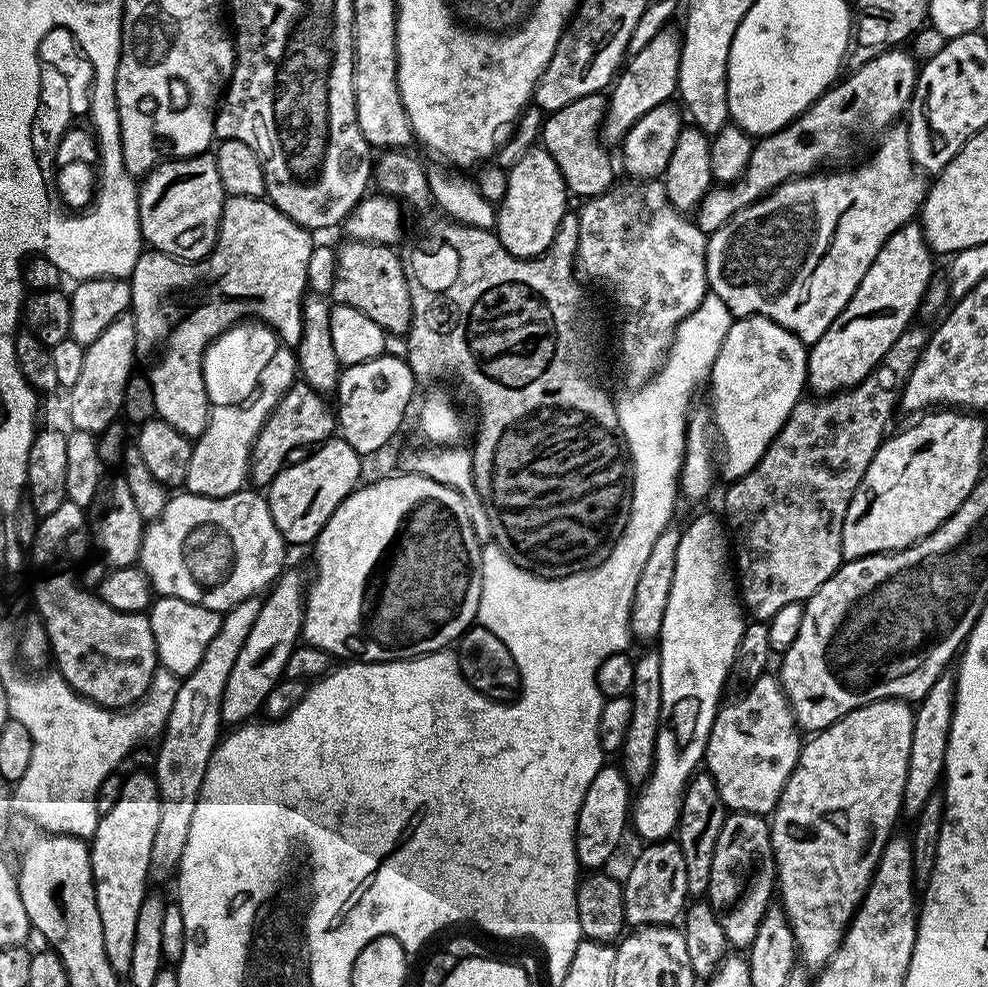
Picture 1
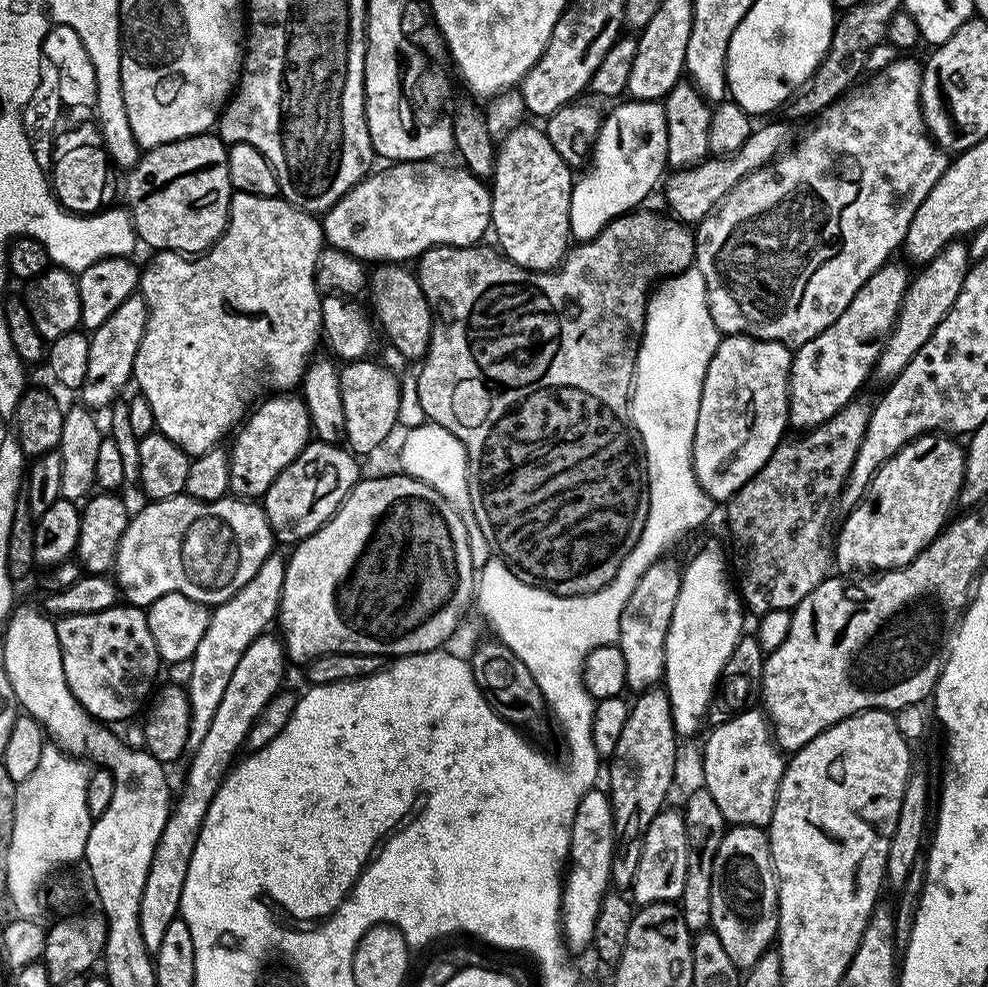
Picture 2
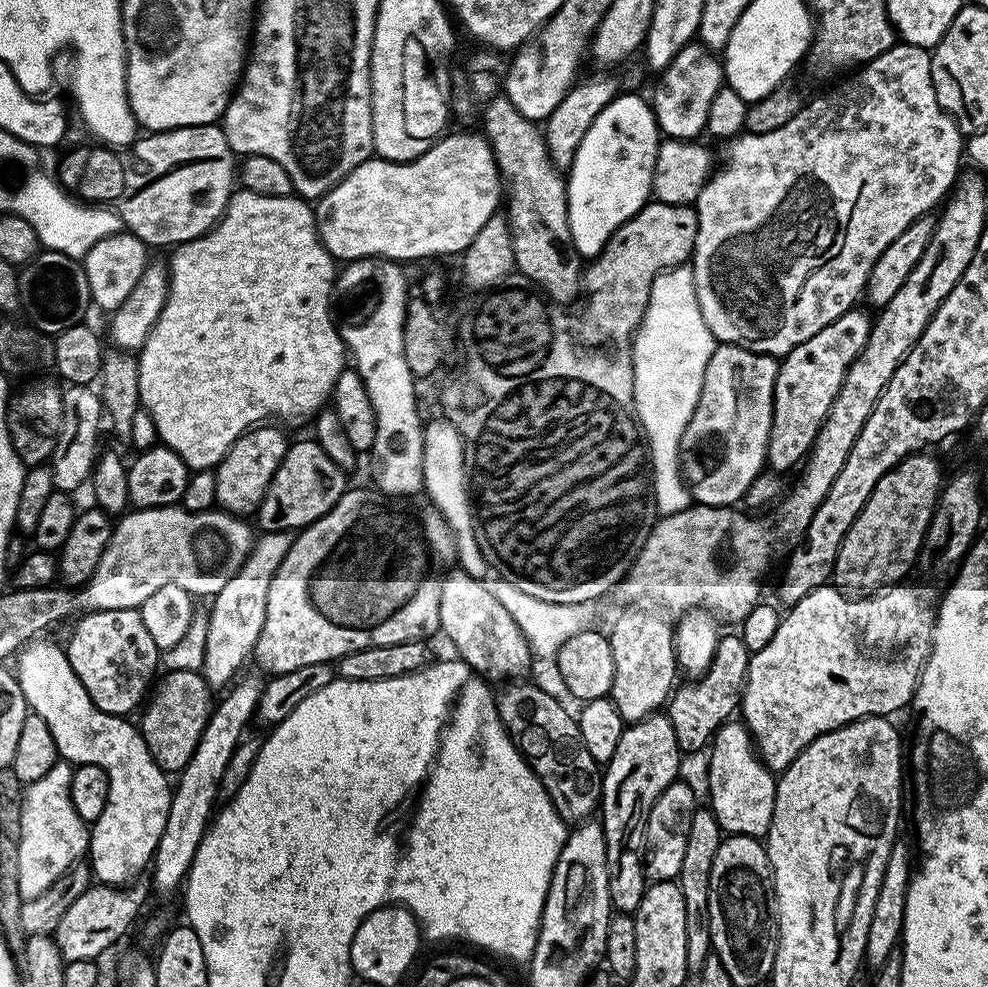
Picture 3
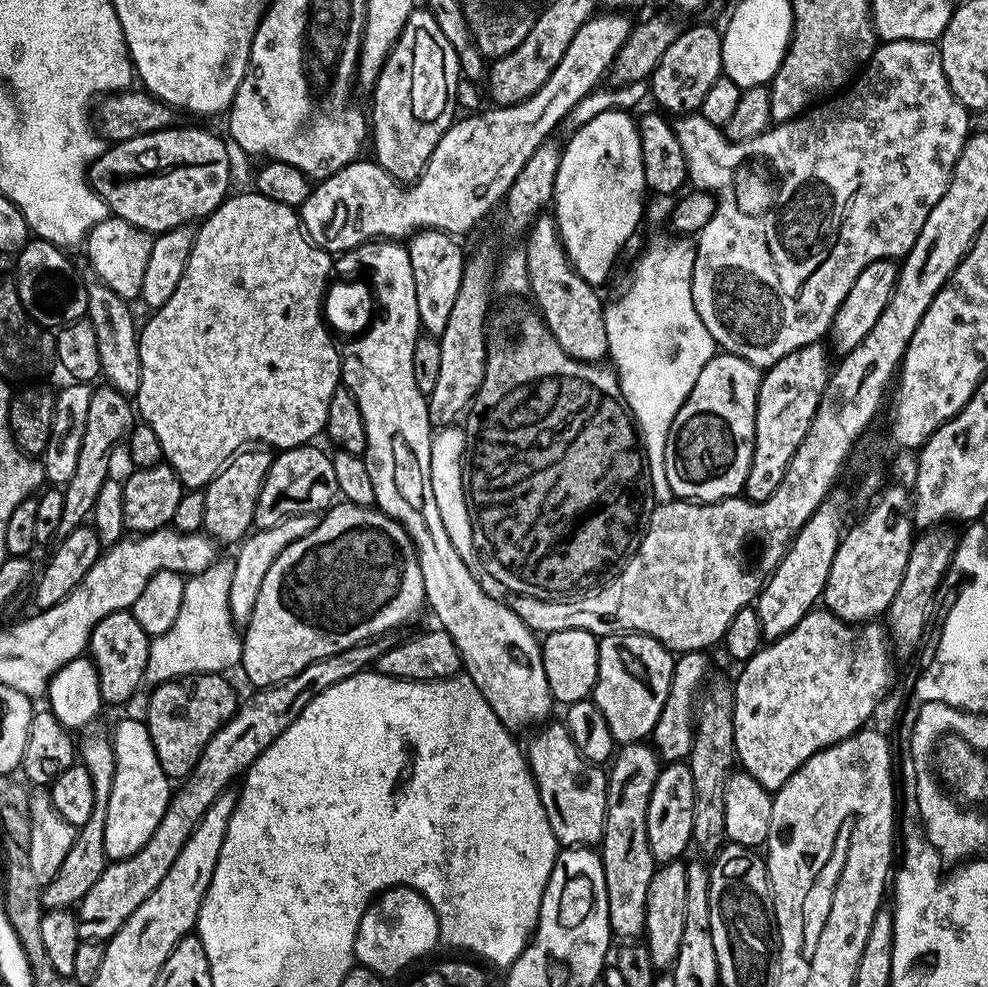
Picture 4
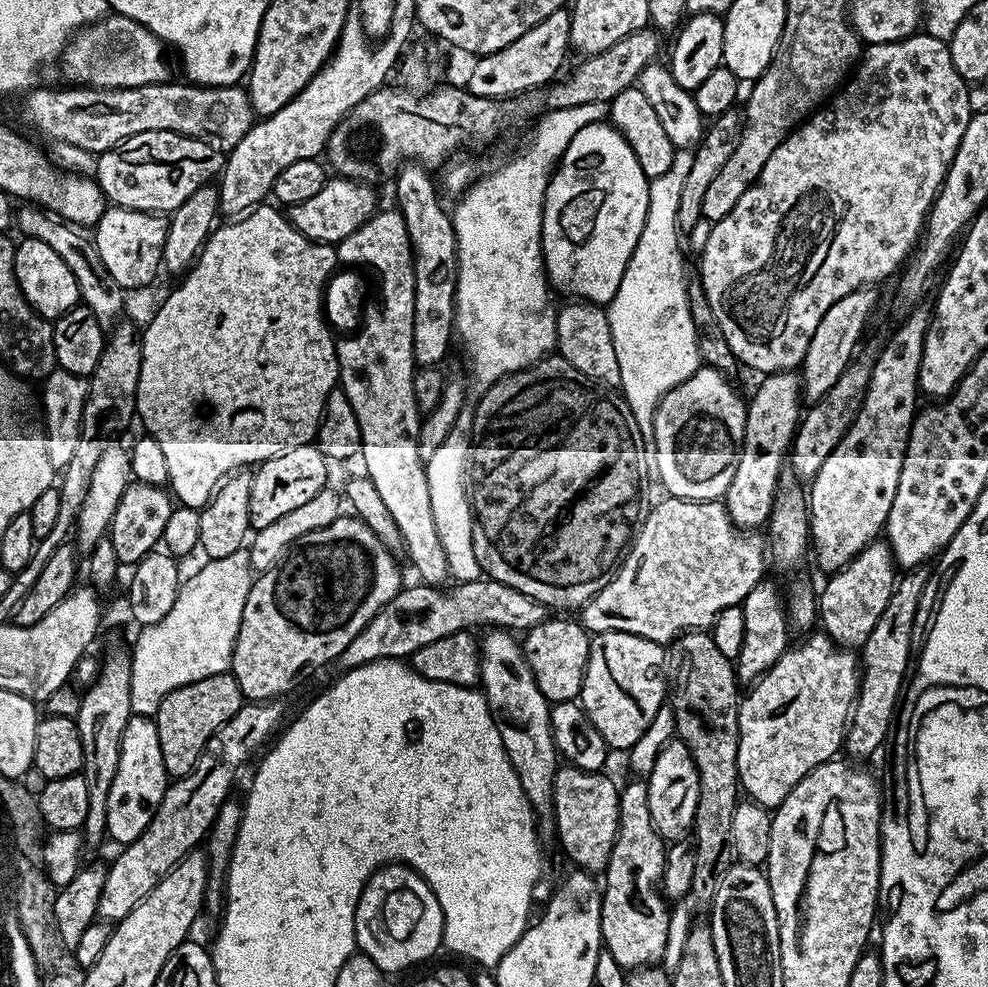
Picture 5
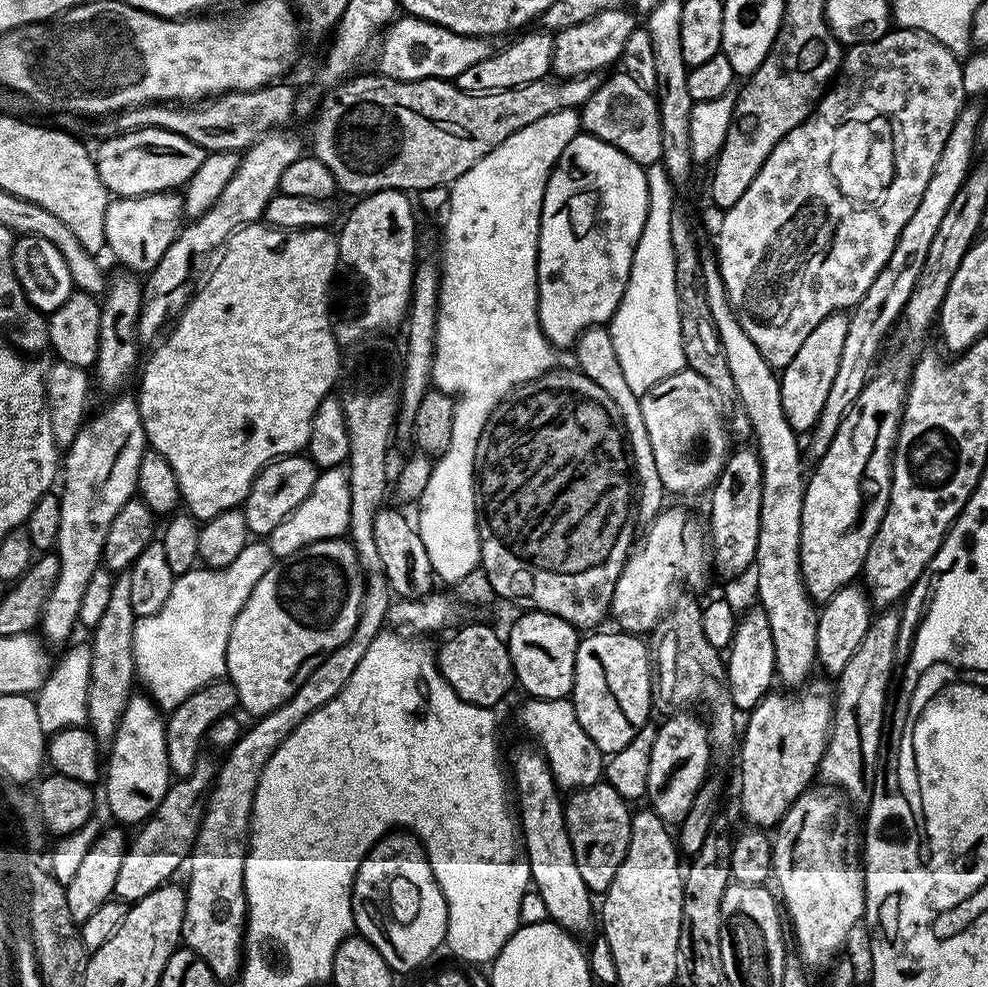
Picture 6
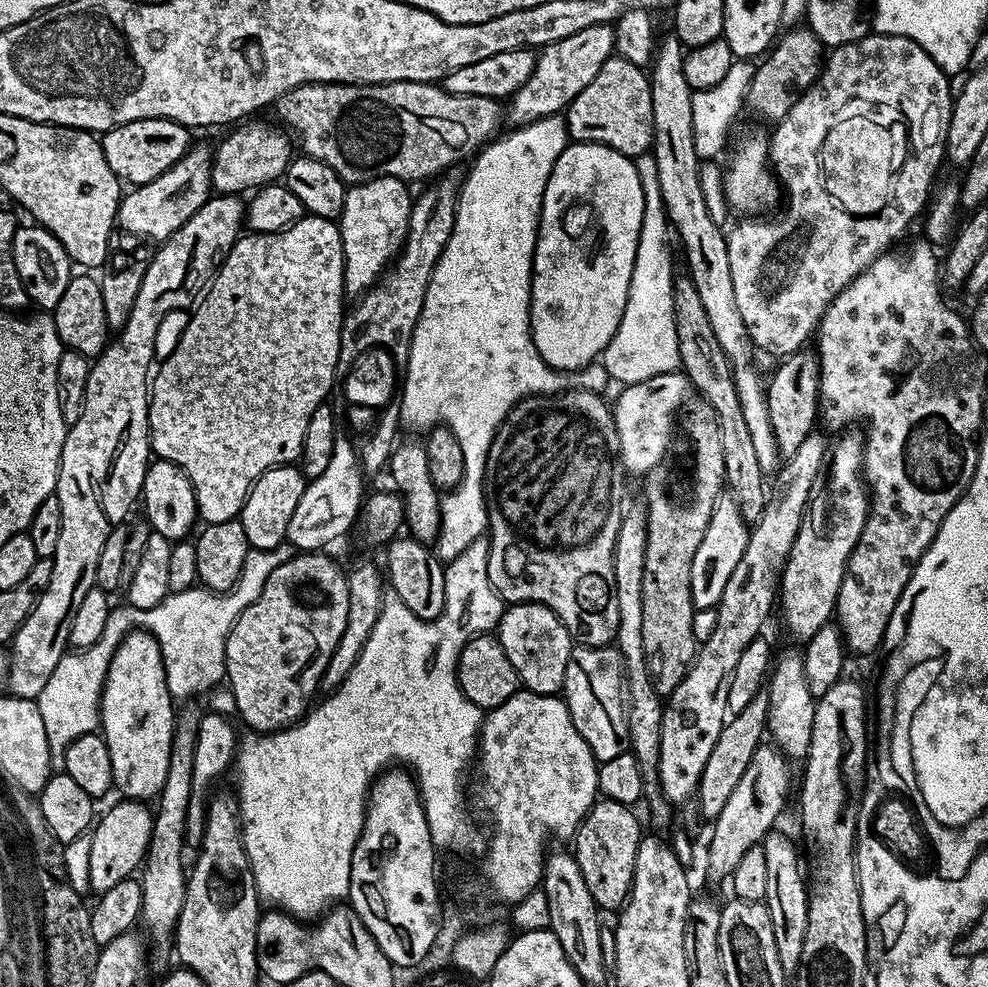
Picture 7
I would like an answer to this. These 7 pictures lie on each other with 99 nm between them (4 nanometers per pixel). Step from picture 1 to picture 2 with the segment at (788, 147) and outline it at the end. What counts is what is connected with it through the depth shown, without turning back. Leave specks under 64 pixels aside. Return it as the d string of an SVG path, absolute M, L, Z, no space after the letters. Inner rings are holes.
M764 124L761 128L760 125L753 127L750 138L746 138L746 142L742 142L740 149L732 155L712 156L700 164L693 164L690 168L673 171L672 177L669 175L662 184L664 200L669 208L667 211L675 219L689 226L699 225L700 221L716 211L720 201L726 194L730 194L730 190L734 190L734 186L738 186L738 182L742 182L742 178L746 178L754 170L775 160L793 143L794 135L792 136L791 130L787 128L789 125L784 124Z

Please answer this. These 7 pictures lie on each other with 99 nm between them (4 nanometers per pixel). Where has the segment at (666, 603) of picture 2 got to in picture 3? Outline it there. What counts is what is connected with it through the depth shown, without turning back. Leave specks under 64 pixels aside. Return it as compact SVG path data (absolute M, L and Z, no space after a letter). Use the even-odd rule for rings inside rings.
M624 612L608 636L610 650L614 650L614 682L610 699L625 722L641 720L663 709L677 683L674 628L663 620L663 615L660 616L652 612Z

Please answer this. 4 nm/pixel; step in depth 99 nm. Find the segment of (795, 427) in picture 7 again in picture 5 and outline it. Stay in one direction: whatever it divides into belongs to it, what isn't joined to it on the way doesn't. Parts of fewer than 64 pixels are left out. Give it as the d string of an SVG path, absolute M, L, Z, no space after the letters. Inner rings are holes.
M865 286L846 294L846 298L838 298L826 314L822 314L822 322L818 322L818 330L814 330L814 338L810 338L810 346L804 355L804 362L799 369L800 386L802 396L805 401L815 402L821 400L842 378L842 370L857 355L856 347L860 344L860 335L864 332L864 327L868 324L868 319L872 316L872 311L876 308L876 291L872 286Z

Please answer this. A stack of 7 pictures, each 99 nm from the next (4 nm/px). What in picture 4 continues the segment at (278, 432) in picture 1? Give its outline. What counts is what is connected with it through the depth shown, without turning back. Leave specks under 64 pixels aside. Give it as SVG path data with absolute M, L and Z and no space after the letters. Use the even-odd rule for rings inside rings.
M248 446L236 453L214 479L203 489L206 498L206 518L203 531L221 545L236 546L249 535L254 528L254 510L258 506L258 494L266 474L270 470L274 456L267 447Z

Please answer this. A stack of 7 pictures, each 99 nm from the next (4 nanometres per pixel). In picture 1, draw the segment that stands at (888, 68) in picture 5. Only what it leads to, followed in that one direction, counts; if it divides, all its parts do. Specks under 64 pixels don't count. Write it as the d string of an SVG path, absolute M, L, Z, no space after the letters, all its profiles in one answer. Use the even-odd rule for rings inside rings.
M907 127L889 128L879 144L880 149L865 164L788 180L764 199L738 210L730 222L711 232L706 250L708 287L726 302L733 317L765 316L793 332L806 346L826 334L830 322L842 314L846 302L858 290L862 274L870 270L870 262L878 258L886 238L919 213L926 195L922 184L920 188L921 173L910 154ZM819 268L824 280L808 280Z

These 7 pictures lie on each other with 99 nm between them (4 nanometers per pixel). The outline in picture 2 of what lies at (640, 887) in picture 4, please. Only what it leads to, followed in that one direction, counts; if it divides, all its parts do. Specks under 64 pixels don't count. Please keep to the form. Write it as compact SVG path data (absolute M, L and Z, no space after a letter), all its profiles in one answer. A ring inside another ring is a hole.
M657 686L655 688L648 688L645 692L639 693L631 701L628 709L628 717L626 718L626 727L622 730L622 735L618 738L618 750L614 750L614 754L610 758L609 766L606 768L606 776L608 772L608 785L606 785L606 791L608 798L612 802L612 813L614 814L614 854L612 855L612 878L610 881L611 887L616 890L628 890L631 889L634 882L634 876L637 873L638 862L642 858L642 846L644 845L644 835L646 830L650 826L650 822L654 817L660 813L661 808L665 807L666 801L664 800L668 796L668 791L672 788L672 779L676 776L676 743L678 743L678 737L676 734L676 727L674 726L674 718L672 717L672 711L670 710L670 698L667 691L663 687Z

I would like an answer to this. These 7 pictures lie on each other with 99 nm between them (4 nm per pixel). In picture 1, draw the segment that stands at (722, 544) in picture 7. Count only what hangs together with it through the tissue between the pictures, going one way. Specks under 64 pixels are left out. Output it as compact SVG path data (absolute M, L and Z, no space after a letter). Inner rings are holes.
M919 223L904 224L898 230L894 230L890 238L886 238L882 250L878 250L878 258L874 258L874 262L870 262L870 270L862 274L862 282L858 282L858 290L854 290L850 302L846 302L842 314L838 314L838 318L830 322L826 334L822 334L822 338L818 338L818 342L814 342L808 348L807 387L816 391L813 393L831 396L860 384L870 373L875 372L886 350L890 350L890 346L894 346L894 342L898 342L900 335L915 321L912 319L915 318L916 311L921 311L924 291L934 279L932 259L934 253L925 242L924 232Z

